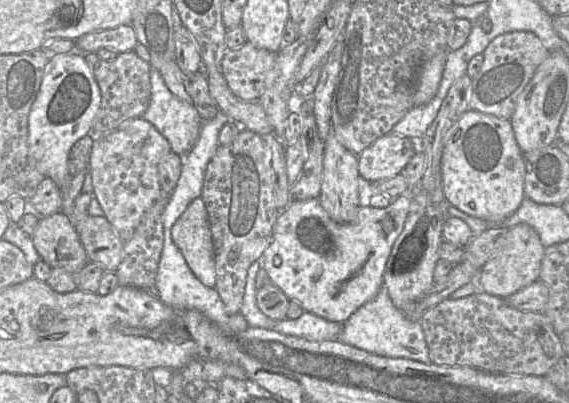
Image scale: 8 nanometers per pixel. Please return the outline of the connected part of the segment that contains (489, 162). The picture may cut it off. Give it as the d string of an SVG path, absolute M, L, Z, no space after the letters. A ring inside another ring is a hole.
M468 109L452 128L441 159L446 201L462 212L499 224L514 213L526 197L525 163L511 121Z

